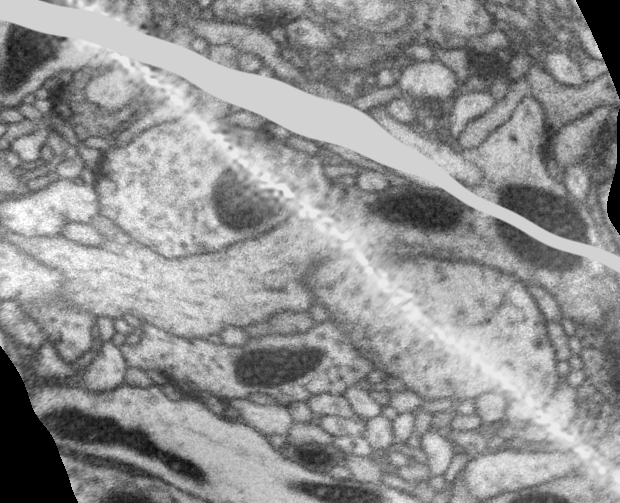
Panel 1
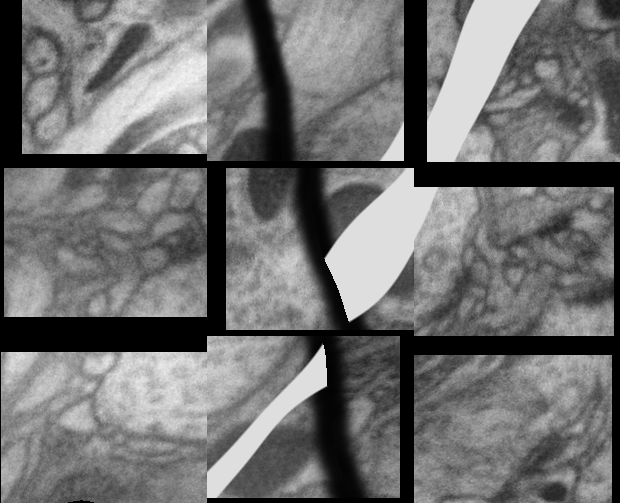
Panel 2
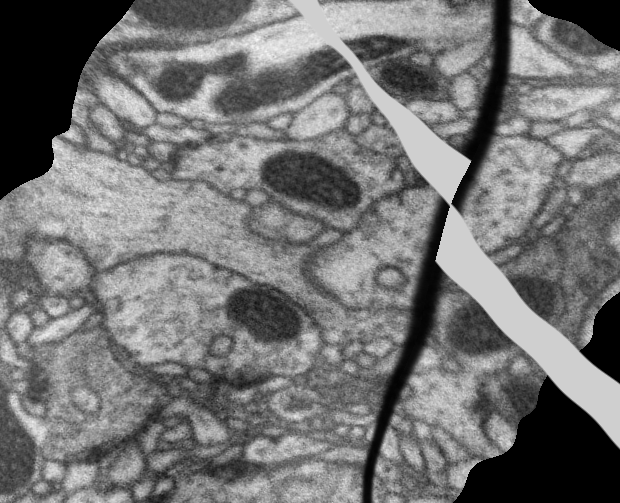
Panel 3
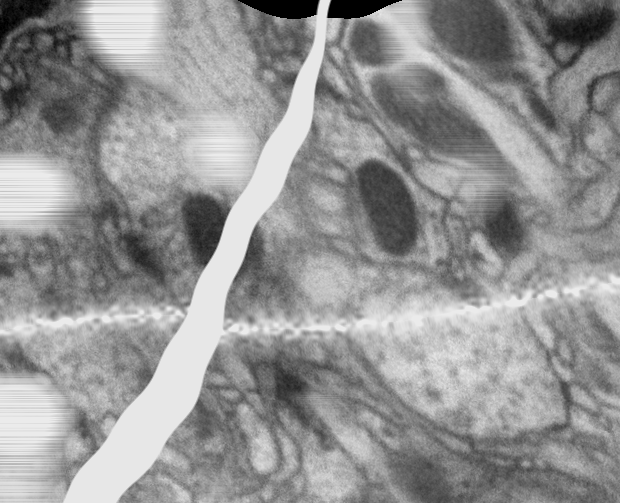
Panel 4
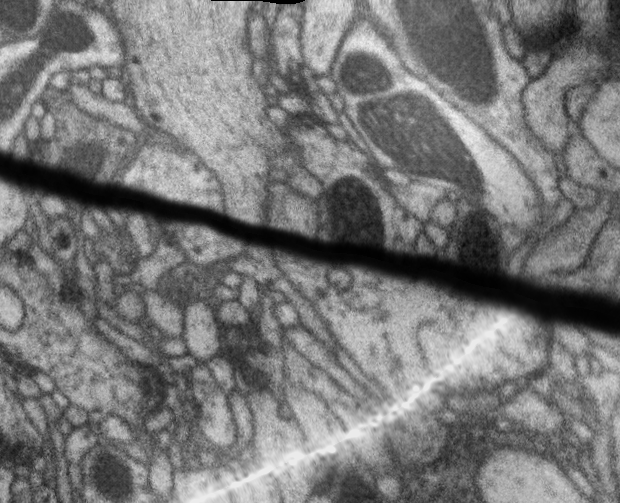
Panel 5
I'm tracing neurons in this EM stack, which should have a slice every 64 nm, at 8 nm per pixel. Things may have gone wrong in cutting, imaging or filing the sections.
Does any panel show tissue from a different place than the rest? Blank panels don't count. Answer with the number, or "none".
none

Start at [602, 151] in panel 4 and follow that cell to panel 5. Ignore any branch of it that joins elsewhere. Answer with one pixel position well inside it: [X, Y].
[582, 164]

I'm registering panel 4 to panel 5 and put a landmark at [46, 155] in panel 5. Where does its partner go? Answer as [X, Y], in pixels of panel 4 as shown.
[24, 103]

